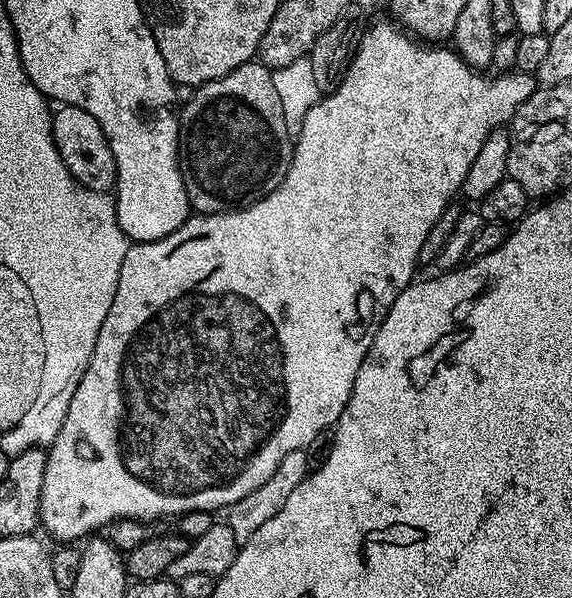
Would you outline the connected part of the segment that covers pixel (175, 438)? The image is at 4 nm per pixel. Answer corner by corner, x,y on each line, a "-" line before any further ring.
386,19
386,21
377,21
374,25
370,24
361,37
361,46
357,48
357,53
347,67
345,77
339,83
339,87
332,93
324,94
315,103
315,107
307,111
303,123
296,130
291,167
287,167
287,175
283,183
279,183
279,187
275,187
271,195
267,195
262,201
256,201
253,205
248,205
246,209
236,209
230,213
203,213
190,216
189,220
183,222
175,231
171,231
171,235
163,239
130,244
127,255
123,255
123,267
119,267
119,287
115,291
111,311
107,311
107,319
103,319
103,327
99,327
99,339
95,339
95,351
89,353
89,365
82,370
79,383
75,387
75,395
71,395
66,418
63,419
57,437
48,446
45,454
43,491
39,495
39,515
41,516
39,525
42,530
45,528
57,540
57,543
73,543
76,542
76,537
86,536
85,538
88,538
93,535
88,535
88,533
93,533
96,529
97,532
104,530
106,525
119,517
134,517
136,521
153,523
156,517
176,519
181,514
191,511
218,511
217,509
221,508
224,510
239,499
243,499
243,495
251,495
251,491
255,491
255,487
260,487
275,472
275,467
283,463
284,457
291,455
291,451
308,450
311,439
315,439
315,435
332,430
336,426
337,420
341,418
341,413
345,409
345,404
349,402
349,397
353,393
355,375
365,362
367,351
373,346
375,335
391,303
395,303
398,295
414,280
413,272
419,269
419,249
423,246
423,241
427,238
431,227
435,226
435,221
460,194
463,179
467,179
467,171
471,171
471,163
475,163
475,155
479,155
479,147
483,147
483,139
487,139
491,131
508,126
513,116
517,114
517,108
527,103
527,99
531,99
531,95
539,88
536,76
529,71
505,71
500,75
493,75
497,77
485,76
489,75
472,69
452,48
442,47
437,43
426,43
398,27
392,20

